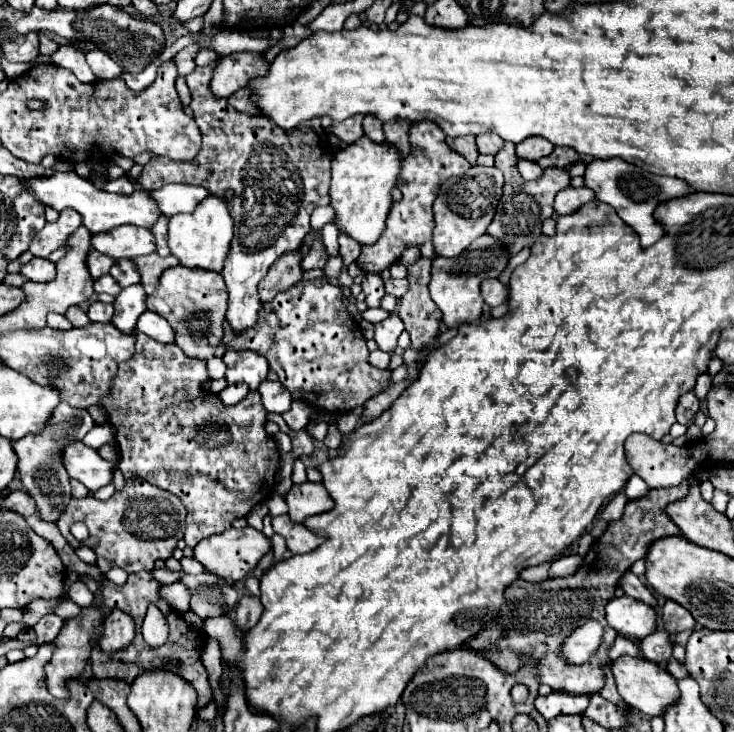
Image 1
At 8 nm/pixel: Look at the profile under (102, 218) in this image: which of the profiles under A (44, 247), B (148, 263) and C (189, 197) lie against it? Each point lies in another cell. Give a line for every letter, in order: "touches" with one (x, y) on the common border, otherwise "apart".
A: touches (76, 212)
B: apart
C: touches (155, 203)

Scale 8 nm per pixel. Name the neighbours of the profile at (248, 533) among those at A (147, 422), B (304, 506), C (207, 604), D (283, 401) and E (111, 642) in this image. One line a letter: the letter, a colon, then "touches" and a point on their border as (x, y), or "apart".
A: touches (210, 535)
B: apart
C: touches (222, 577)
D: apart
E: apart

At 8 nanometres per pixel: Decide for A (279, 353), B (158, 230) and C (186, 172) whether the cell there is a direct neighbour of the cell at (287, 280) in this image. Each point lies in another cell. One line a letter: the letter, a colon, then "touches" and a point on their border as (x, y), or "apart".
A: touches (282, 292)
B: apart
C: touches (266, 273)

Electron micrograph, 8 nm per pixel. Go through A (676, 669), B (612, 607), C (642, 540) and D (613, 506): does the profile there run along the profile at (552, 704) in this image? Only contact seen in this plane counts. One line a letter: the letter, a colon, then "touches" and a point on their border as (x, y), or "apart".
A: apart
B: apart
C: touches (574, 694)
D: apart

